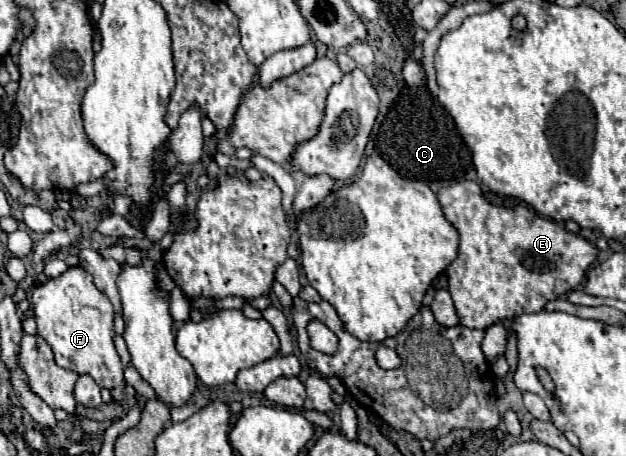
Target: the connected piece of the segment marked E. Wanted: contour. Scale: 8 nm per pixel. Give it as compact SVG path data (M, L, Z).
M461 181L443 187L437 193L437 197L445 217L461 233L459 255L447 267L447 275L449 275L449 293L455 301L455 309L461 319L461 325L465 327L487 329L497 321L513 319L523 313L539 313L547 301L553 301L573 291L573 287L581 283L585 271L597 257L597 249L587 239L567 231L563 225L547 217L541 217L539 213L535 213L525 205L517 205L515 209L505 209L487 203L475 181Z

